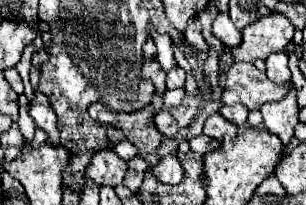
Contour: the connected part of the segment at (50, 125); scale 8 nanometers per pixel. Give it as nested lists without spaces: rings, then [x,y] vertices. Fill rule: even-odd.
[[[35,90],[35,94],[33,94],[31,106],[29,106],[29,116],[35,120],[35,124],[41,130],[45,130],[49,134],[49,142],[57,146],[59,144],[59,130],[55,128],[57,116],[49,104],[49,98],[39,90]]]

